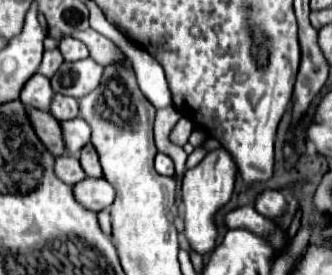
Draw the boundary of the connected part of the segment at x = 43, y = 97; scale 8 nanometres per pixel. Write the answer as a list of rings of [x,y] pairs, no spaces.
[[[41,74],[31,76],[31,80],[27,80],[27,84],[23,86],[23,92],[21,92],[23,104],[33,106],[37,110],[49,110],[53,96],[55,96],[55,92],[51,90],[49,78],[41,76]]]

